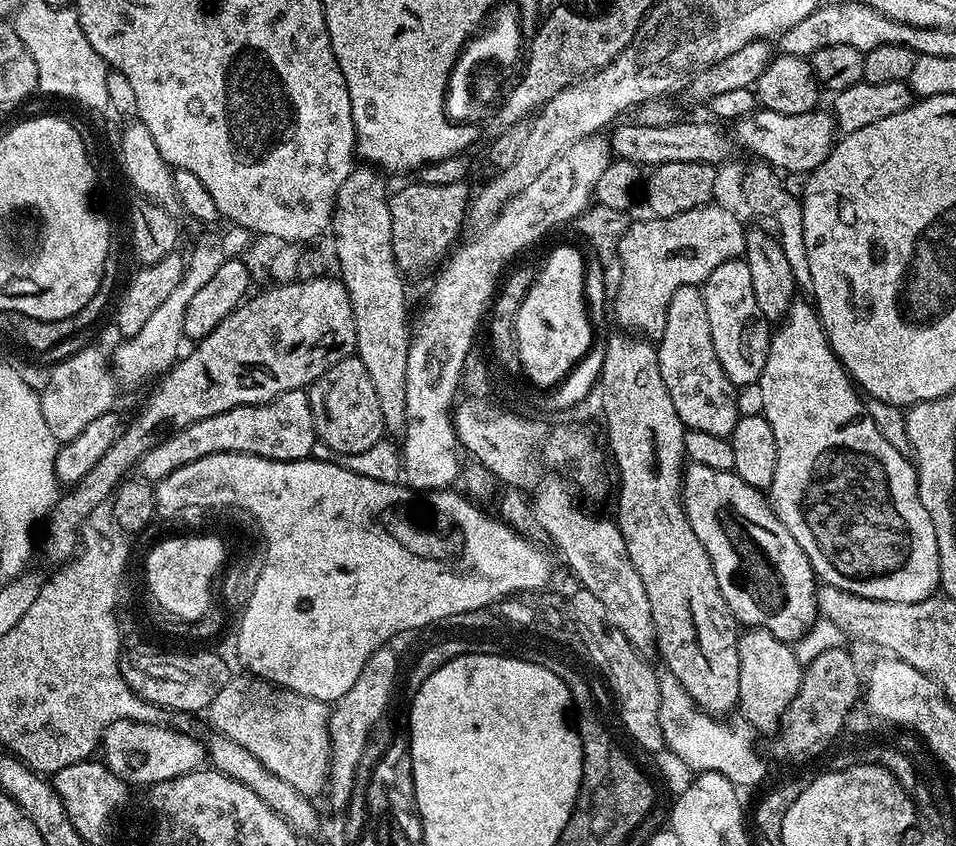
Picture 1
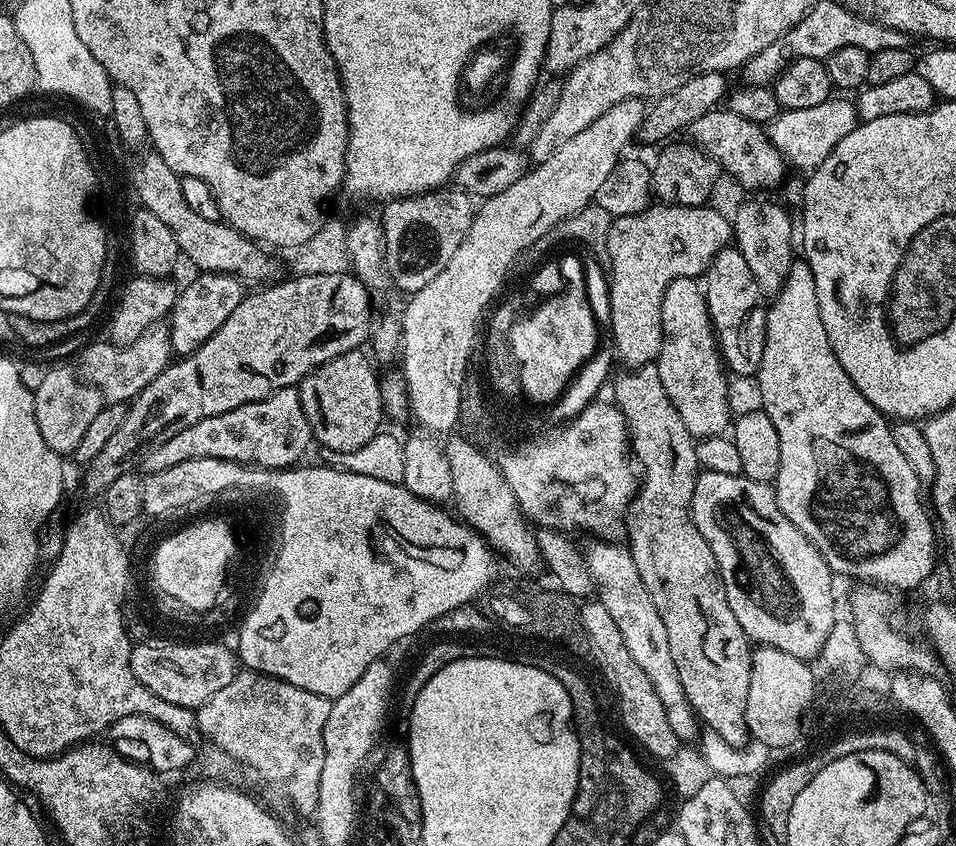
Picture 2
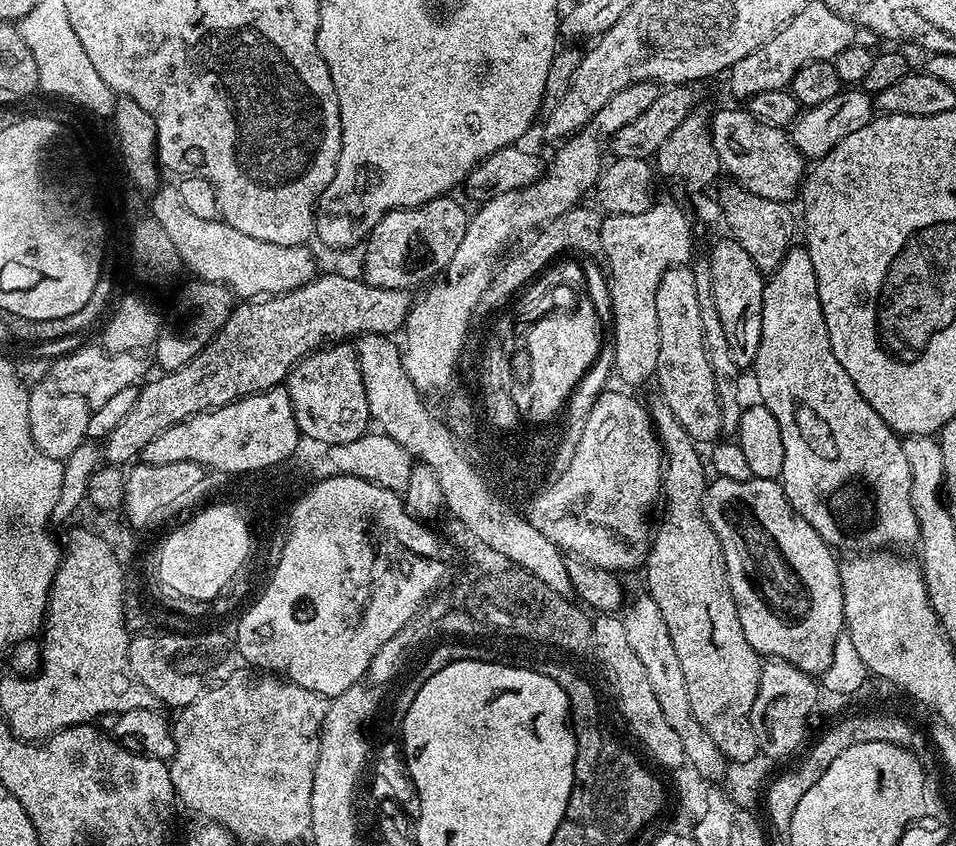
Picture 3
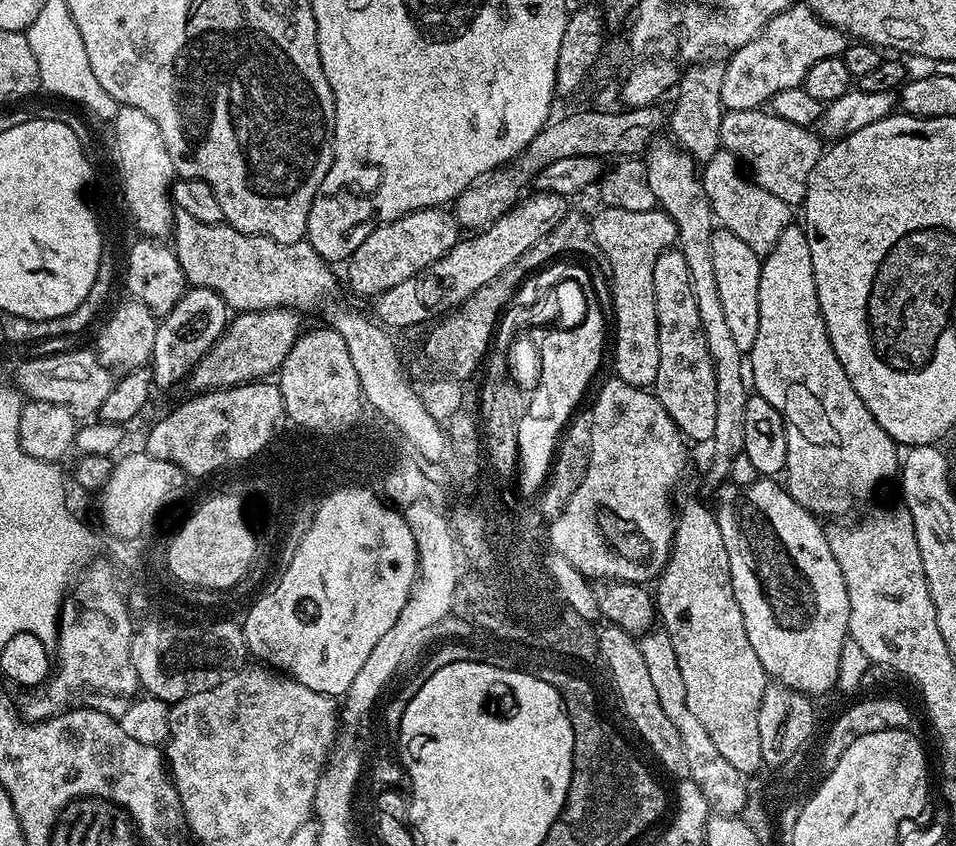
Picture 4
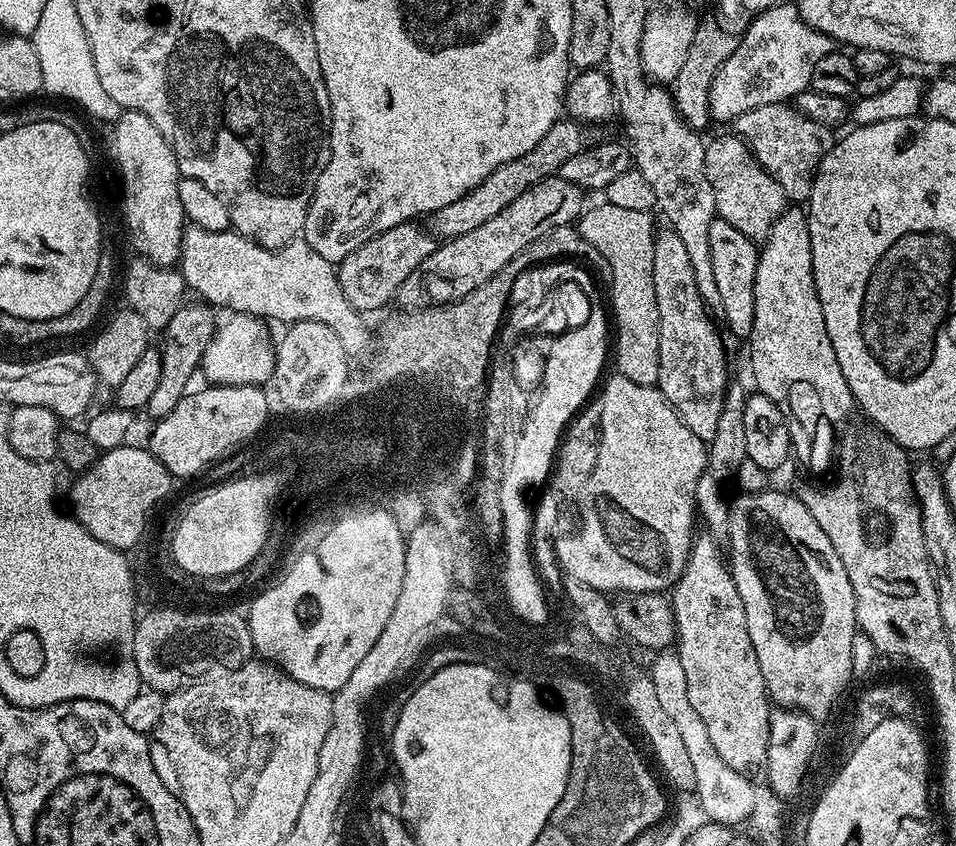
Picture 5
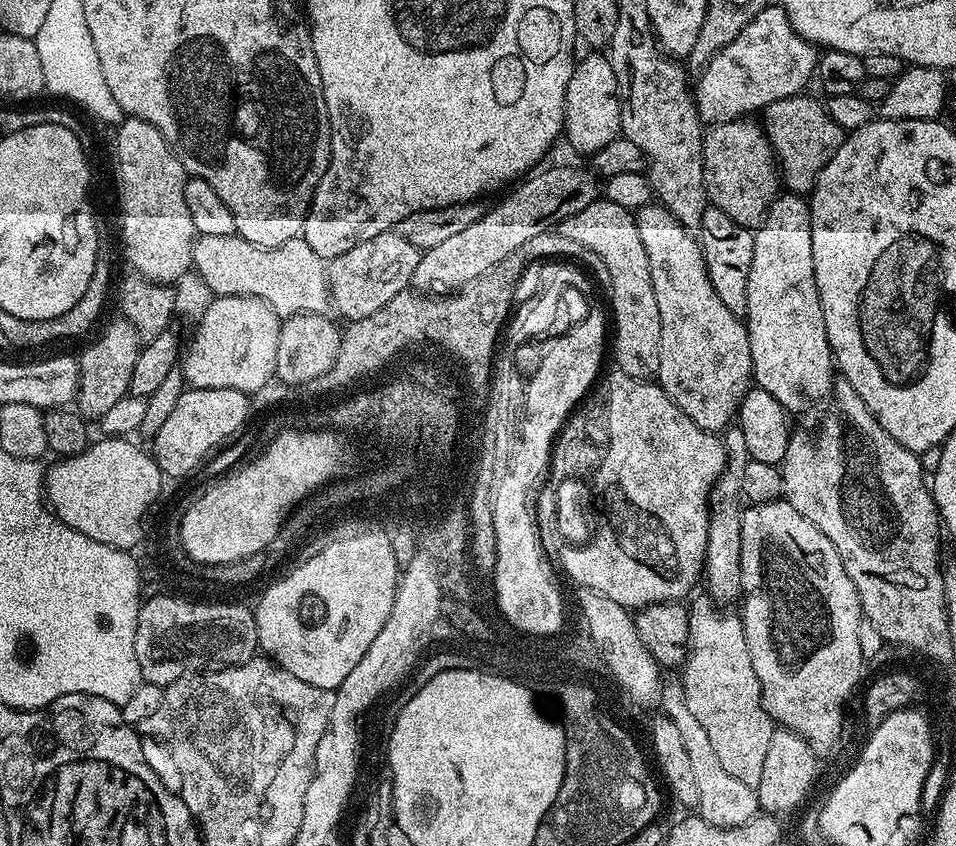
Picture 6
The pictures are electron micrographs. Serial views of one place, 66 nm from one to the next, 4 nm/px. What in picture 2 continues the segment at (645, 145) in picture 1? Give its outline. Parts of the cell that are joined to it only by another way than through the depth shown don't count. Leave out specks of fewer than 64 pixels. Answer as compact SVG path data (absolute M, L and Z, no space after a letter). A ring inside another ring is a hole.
M713 110L702 114L686 130L691 143L701 148L707 156L713 156L720 163L721 169L728 172L744 188L772 188L784 176L786 161L782 153L768 139L767 131L746 118L727 110Z

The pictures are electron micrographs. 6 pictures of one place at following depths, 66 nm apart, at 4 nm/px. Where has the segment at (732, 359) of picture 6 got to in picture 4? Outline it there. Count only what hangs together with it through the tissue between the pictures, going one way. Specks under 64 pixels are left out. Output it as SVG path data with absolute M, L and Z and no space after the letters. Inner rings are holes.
M678 250L663 252L654 262L654 302L658 322L658 378L654 395L689 441L711 442L717 415L714 362L698 322L698 305L694 302L694 290L690 290L690 270Z

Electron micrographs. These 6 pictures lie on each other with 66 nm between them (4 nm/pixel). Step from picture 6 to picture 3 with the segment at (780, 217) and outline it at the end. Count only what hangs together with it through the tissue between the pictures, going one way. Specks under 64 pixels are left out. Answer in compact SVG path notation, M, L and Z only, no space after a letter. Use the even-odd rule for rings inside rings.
M803 246L789 248L786 258L782 258L782 262L777 266L775 272L767 277L762 302L762 342L758 342L755 372L756 388L760 391L759 399L770 410L770 414L774 414L774 418L778 418L778 430L782 430L784 461L779 482L794 511L802 518L806 518L806 522L810 522L810 526L814 526L814 530L818 530L820 537L833 550L849 548L852 554L856 554L861 550L884 550L889 546L896 550L904 550L900 548L908 548L911 544L913 547L919 541L920 531L918 530L918 518L914 518L914 506L910 506L910 462L906 462L906 454L902 454L901 437L897 436L890 426L886 426L886 422L882 422L882 418L878 418L878 414L870 406L870 402L866 402L866 398L862 398L862 394L858 394L858 386L854 386L854 382L850 382L850 374L846 374L846 370L842 370L842 362L838 362L838 358L834 358L834 350L830 346L830 334L826 330L826 318L822 314L822 306L818 302L818 282L814 278L814 262L810 262L810 254Z

